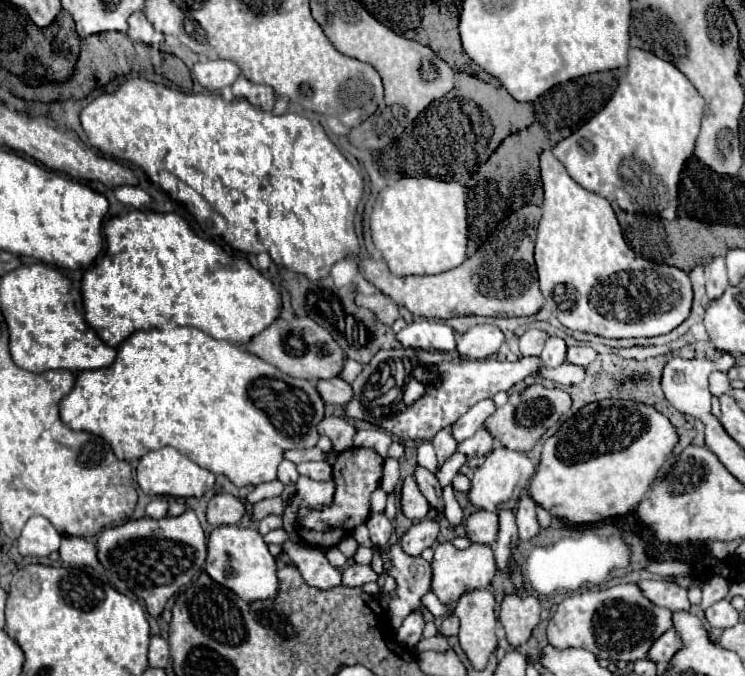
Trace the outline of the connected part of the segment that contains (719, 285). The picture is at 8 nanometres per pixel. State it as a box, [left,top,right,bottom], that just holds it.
[707,256,729,298]

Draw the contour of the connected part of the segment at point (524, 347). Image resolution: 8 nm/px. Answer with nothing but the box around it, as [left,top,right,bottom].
[519,328,549,356]

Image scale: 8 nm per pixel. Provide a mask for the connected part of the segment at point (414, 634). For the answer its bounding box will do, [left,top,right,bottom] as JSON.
[397,612,425,648]

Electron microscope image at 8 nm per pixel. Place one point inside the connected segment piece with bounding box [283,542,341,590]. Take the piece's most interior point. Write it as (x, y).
(316, 571)

